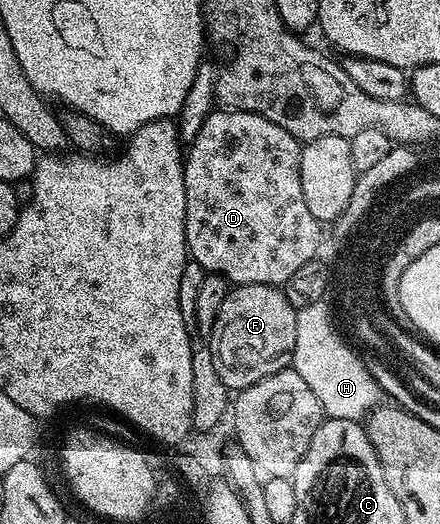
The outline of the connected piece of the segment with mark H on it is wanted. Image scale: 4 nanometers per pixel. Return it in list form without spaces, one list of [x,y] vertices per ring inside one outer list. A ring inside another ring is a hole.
[[[297,312],[296,329],[302,329],[302,333],[296,333],[291,368],[295,369],[298,375],[302,375],[302,379],[306,379],[310,391],[318,395],[318,403],[322,403],[328,417],[357,422],[367,418],[368,414],[381,404],[377,398],[376,385],[370,380],[370,373],[357,364],[355,357],[352,357],[348,350],[343,351],[340,341],[335,342],[335,338],[326,337],[320,339],[316,337],[316,327],[310,329],[302,323],[302,315]]]

